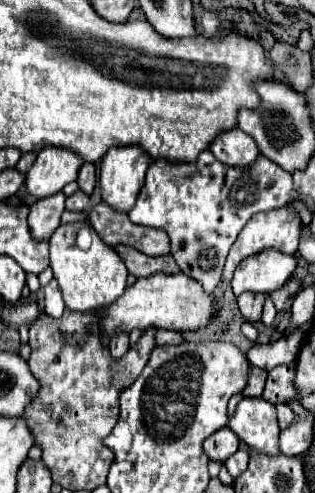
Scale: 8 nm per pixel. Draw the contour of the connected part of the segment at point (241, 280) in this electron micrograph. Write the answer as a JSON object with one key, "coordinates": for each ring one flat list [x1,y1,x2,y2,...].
{"coordinates":[[276,249,260,251,236,267,232,277,232,291,236,297,246,291,268,295,280,289,292,277,296,265,296,255,284,255]]}

